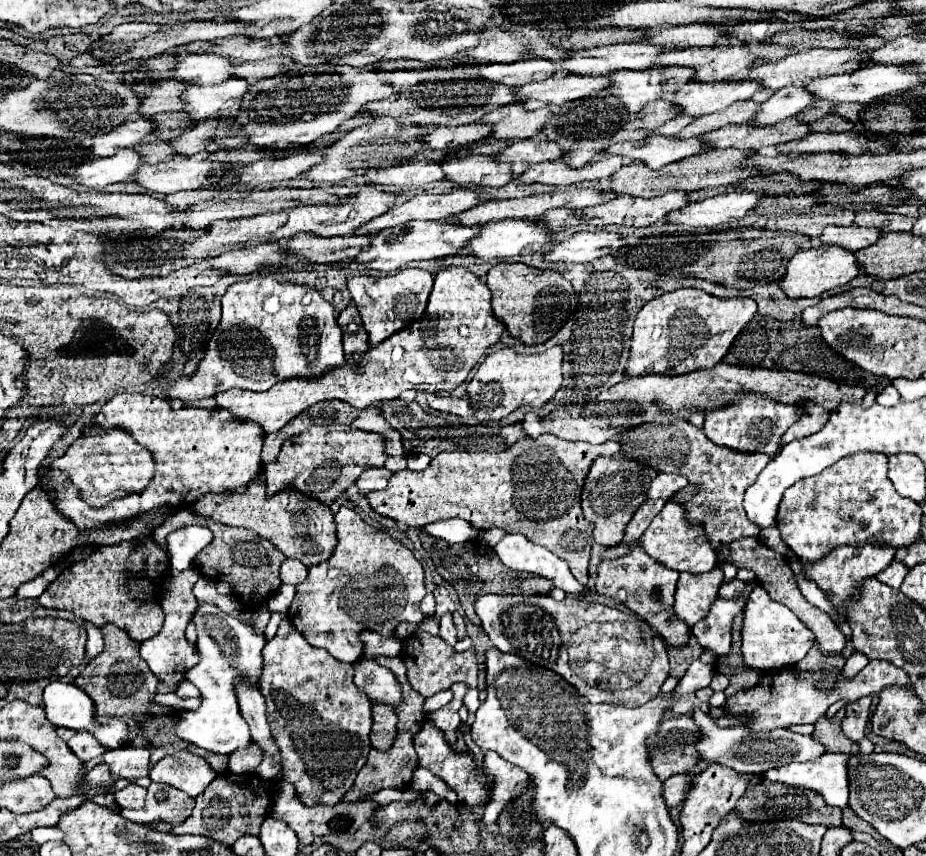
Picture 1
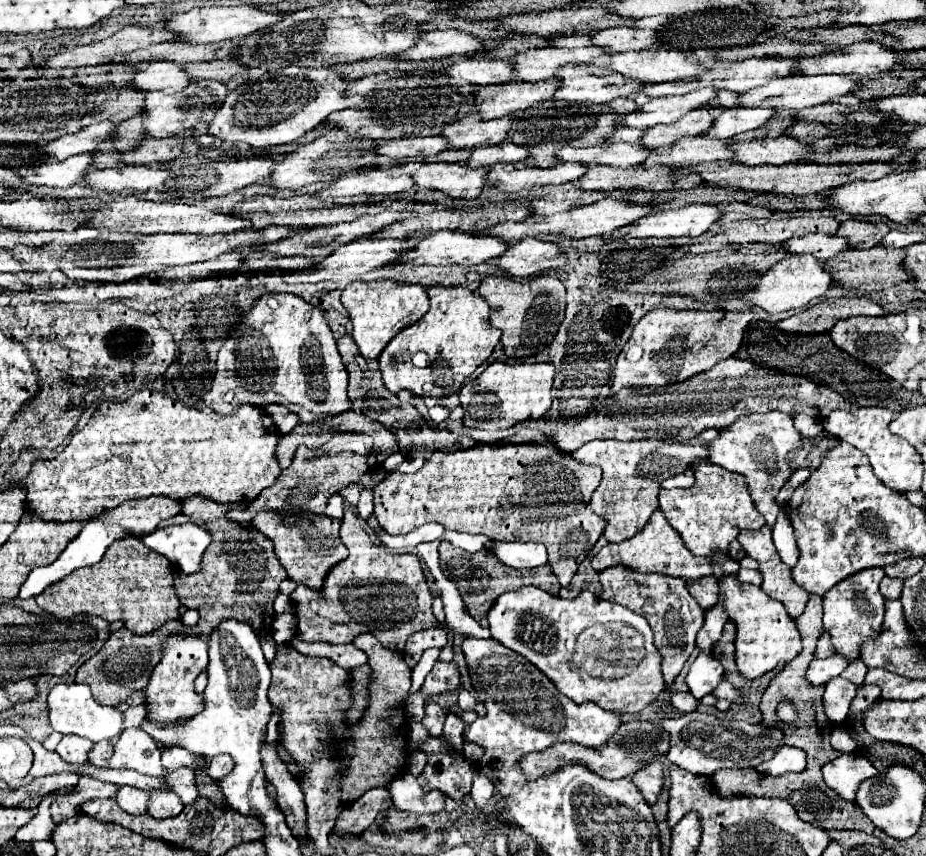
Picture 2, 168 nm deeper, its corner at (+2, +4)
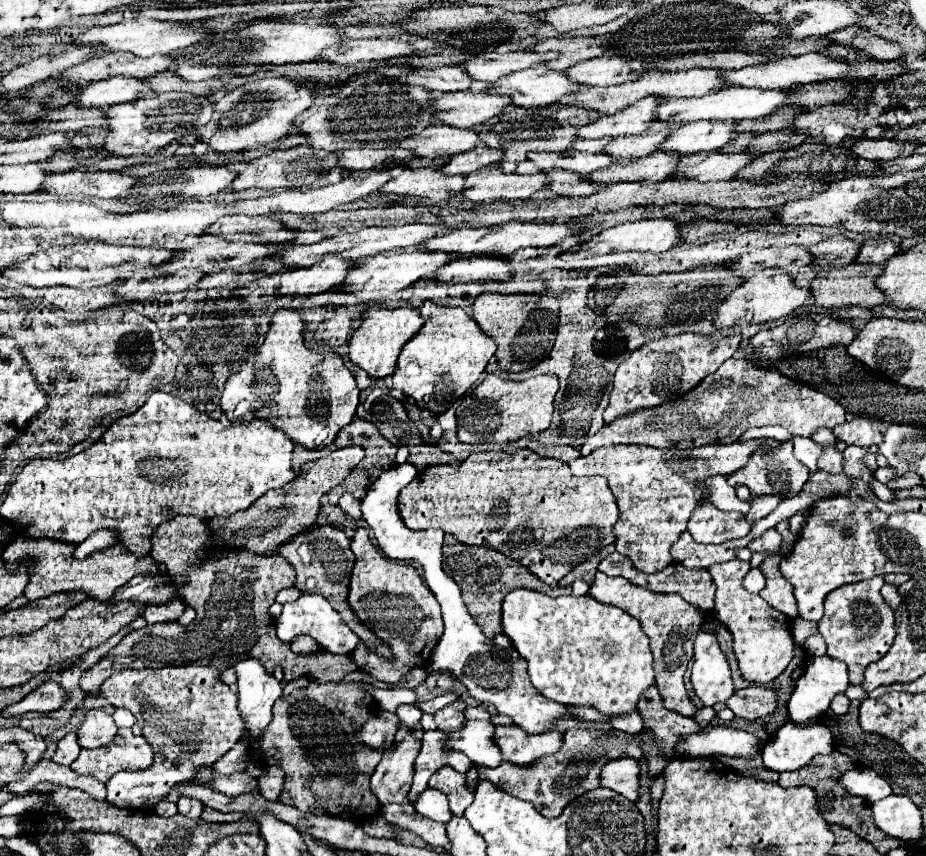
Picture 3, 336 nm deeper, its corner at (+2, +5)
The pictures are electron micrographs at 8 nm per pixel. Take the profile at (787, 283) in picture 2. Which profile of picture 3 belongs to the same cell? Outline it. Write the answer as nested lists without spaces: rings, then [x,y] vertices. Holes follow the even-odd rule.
[[[767,268],[751,278],[747,278],[739,288],[735,288],[717,308],[717,314],[713,318],[715,328],[731,328],[731,326],[749,326],[749,324],[765,324],[771,320],[779,320],[783,316],[789,316],[799,306],[809,302],[809,290],[793,286],[793,278],[789,278],[781,268]]]

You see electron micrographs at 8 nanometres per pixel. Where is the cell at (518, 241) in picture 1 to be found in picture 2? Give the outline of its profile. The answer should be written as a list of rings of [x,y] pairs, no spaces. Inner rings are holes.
[[[447,229],[447,231],[431,233],[429,237],[421,239],[411,253],[401,257],[401,261],[411,267],[413,265],[453,265],[453,263],[461,263],[461,265],[471,267],[471,265],[477,265],[487,259],[503,255],[509,247],[511,247],[509,243],[497,241],[497,237],[485,237],[481,233],[449,233],[449,229]]]

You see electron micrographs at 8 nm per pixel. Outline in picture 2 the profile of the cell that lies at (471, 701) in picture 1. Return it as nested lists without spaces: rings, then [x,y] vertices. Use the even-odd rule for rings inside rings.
[[[461,689],[461,691],[459,691],[459,701],[457,701],[457,705],[459,705],[463,711],[473,711],[475,705],[477,705],[477,699],[473,697],[473,693],[467,693],[465,689]]]

